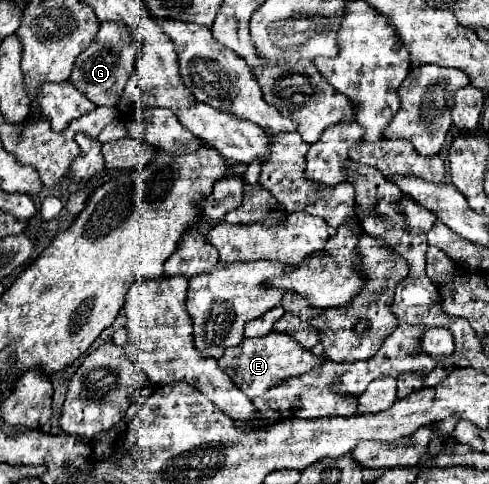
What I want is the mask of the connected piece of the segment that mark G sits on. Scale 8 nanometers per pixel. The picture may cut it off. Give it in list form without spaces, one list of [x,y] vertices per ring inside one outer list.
[[[104,21],[100,25],[100,31],[94,37],[92,45],[88,49],[84,49],[84,53],[80,53],[80,57],[76,59],[76,65],[74,65],[72,75],[70,75],[68,81],[78,91],[88,95],[88,99],[94,101],[96,105],[114,107],[120,99],[120,93],[122,93],[124,85],[128,83],[130,75],[136,69],[138,53],[140,53],[140,43],[136,43],[136,37],[132,37],[132,33],[126,25]]]

